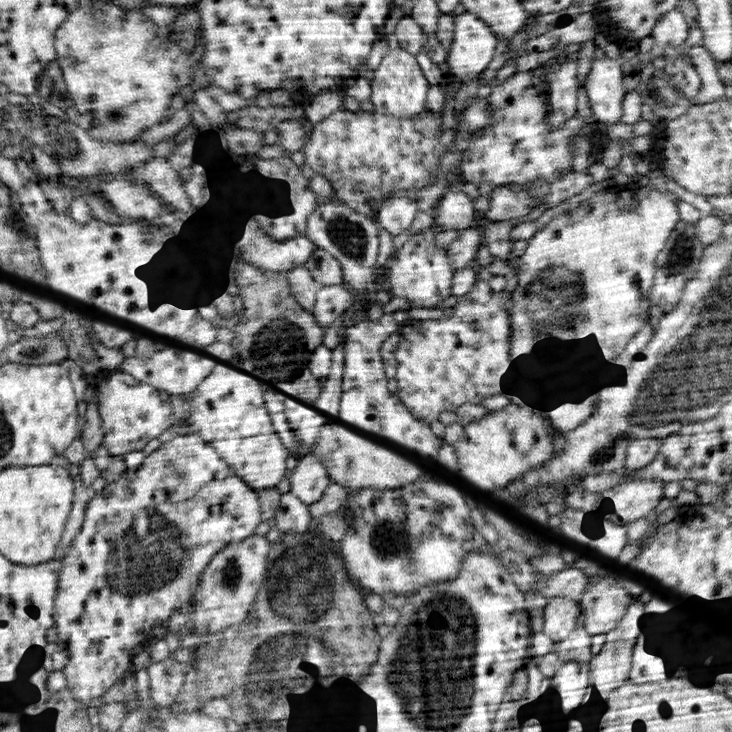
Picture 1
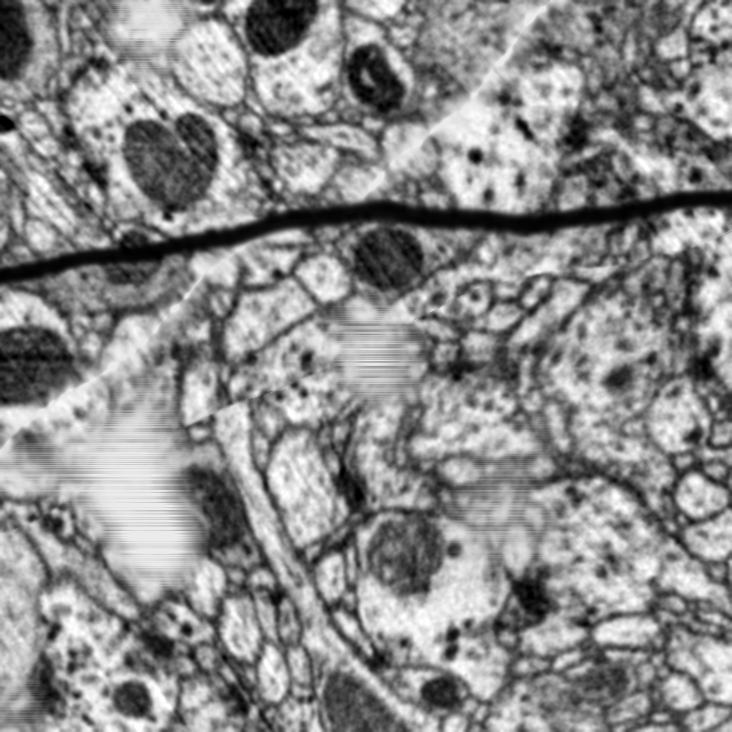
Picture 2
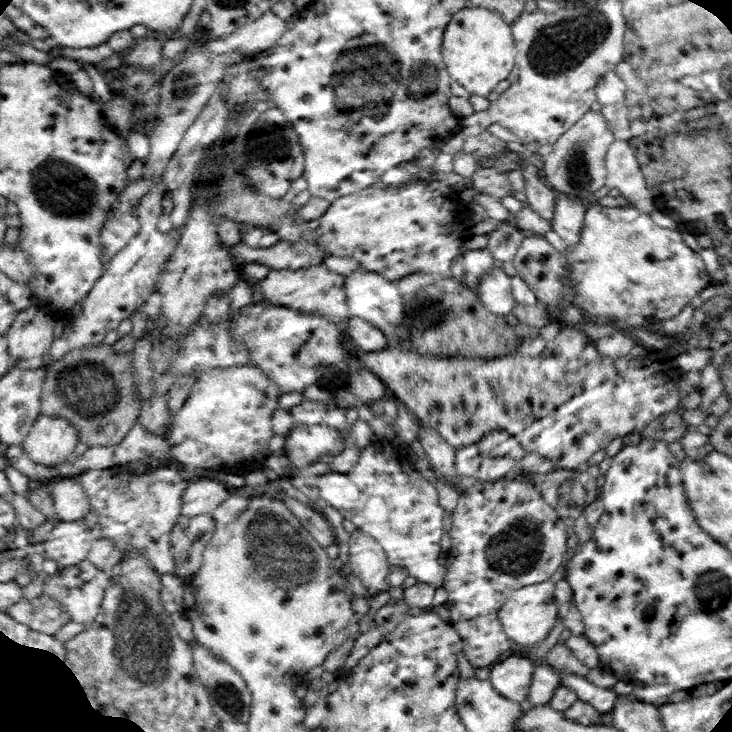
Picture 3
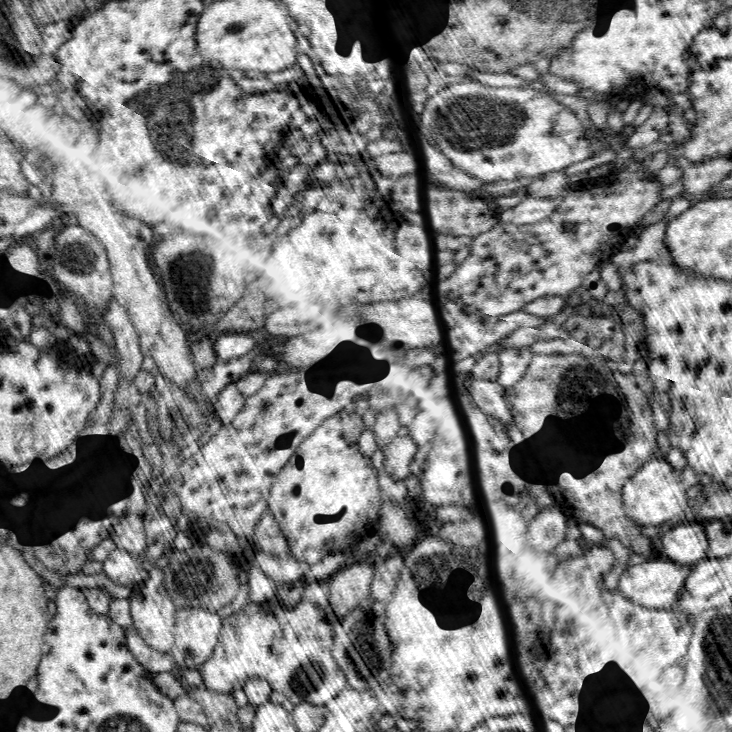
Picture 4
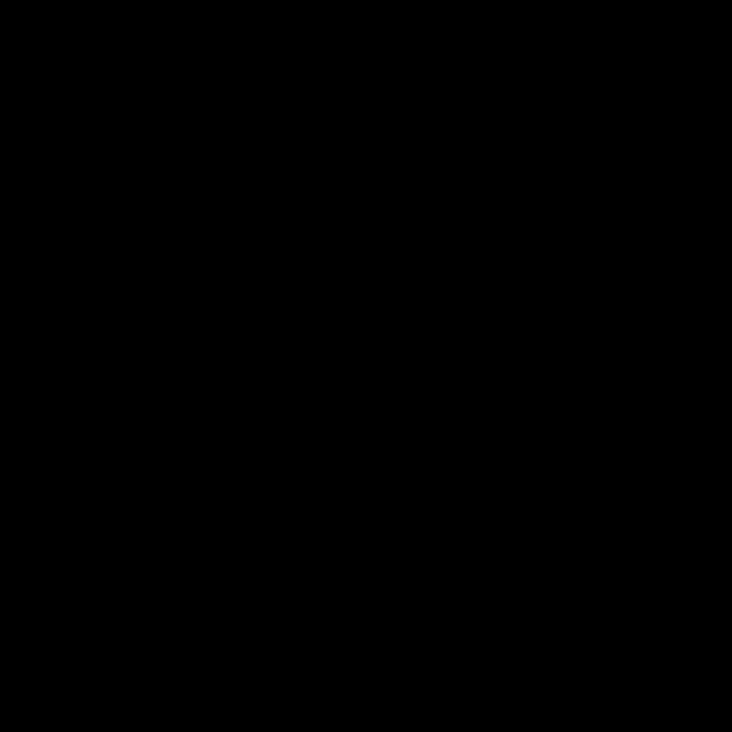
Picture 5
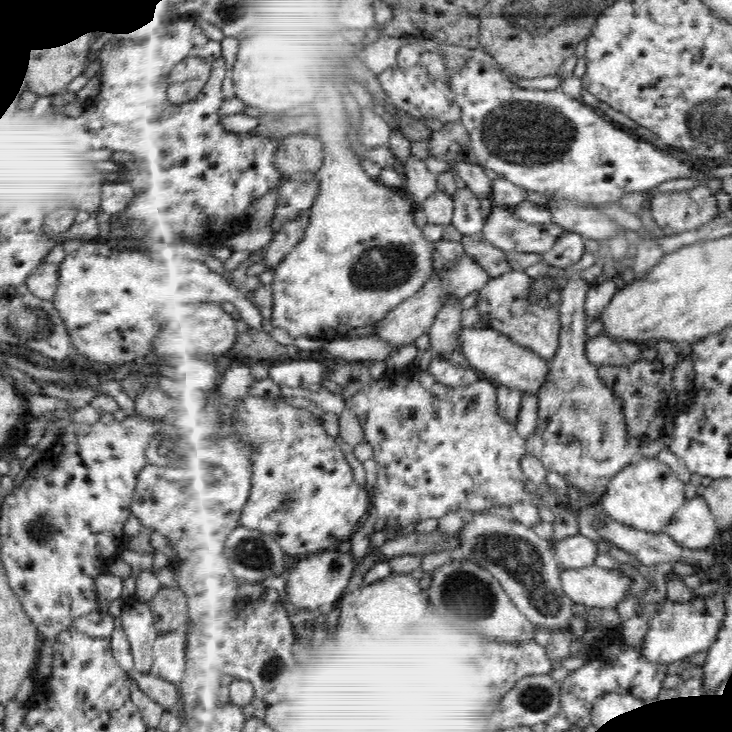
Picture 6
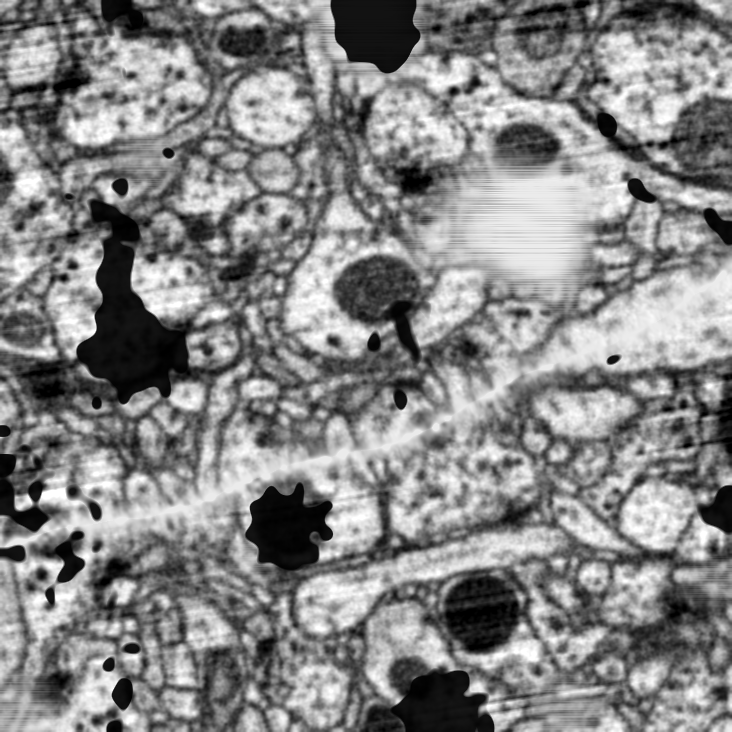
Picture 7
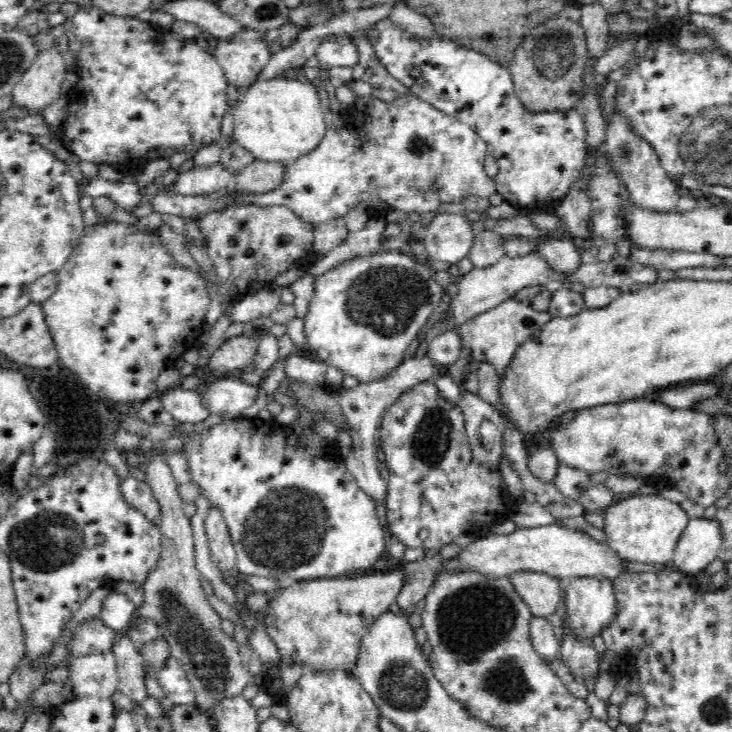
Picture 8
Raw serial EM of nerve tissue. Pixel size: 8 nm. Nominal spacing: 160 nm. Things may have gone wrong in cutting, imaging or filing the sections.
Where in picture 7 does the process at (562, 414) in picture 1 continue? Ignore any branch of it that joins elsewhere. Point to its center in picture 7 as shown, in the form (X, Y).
(331, 602)

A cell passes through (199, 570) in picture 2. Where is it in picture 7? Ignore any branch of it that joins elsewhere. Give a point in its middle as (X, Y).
(181, 670)

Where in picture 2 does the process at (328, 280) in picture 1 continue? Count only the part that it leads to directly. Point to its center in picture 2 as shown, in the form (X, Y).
(501, 318)

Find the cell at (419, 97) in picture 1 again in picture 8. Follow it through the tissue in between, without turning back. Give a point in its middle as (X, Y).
(646, 529)

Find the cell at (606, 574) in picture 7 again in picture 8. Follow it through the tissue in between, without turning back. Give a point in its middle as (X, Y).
(592, 607)

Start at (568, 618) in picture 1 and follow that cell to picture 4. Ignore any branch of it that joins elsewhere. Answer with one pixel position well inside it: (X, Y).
(120, 566)

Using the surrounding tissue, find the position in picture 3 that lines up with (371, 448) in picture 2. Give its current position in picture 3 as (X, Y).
(310, 445)

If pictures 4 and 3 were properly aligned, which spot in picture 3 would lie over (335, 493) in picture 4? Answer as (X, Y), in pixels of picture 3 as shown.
(240, 430)

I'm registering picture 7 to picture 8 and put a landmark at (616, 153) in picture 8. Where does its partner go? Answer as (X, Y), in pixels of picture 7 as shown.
(608, 156)

